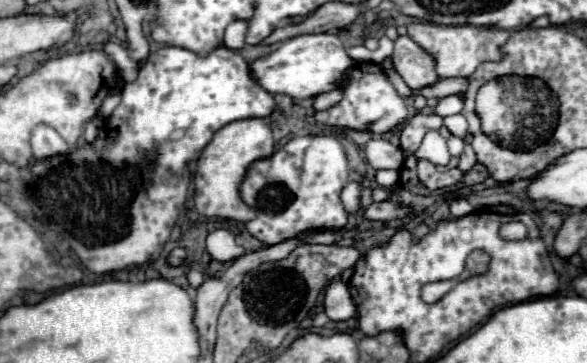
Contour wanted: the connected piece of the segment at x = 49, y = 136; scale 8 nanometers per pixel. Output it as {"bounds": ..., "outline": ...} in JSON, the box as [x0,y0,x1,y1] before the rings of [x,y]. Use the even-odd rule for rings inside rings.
{"bounds":[32,125,70,159],"outline":[[[36,125],[32,129],[32,153],[36,159],[46,155],[58,155],[58,151],[70,151],[70,145],[48,125]]]}

